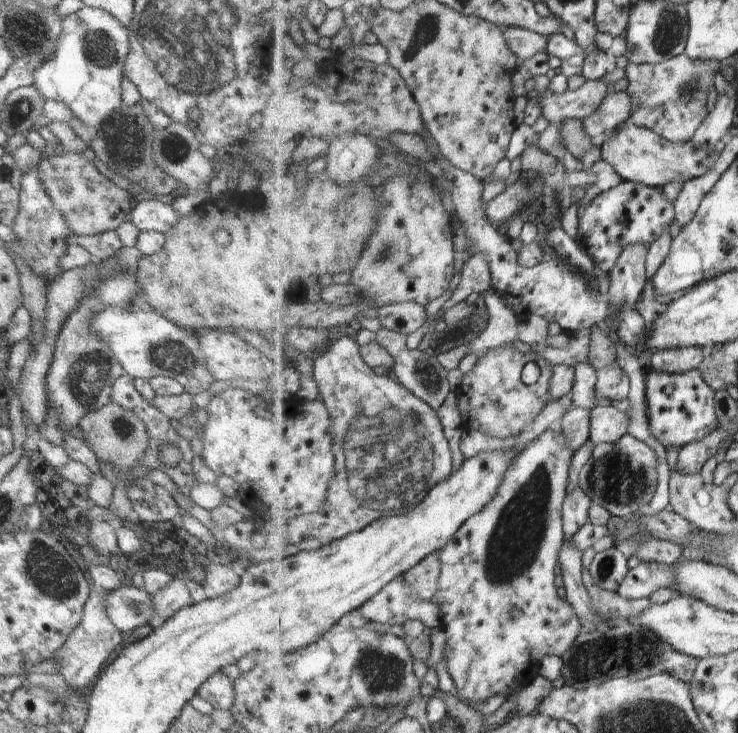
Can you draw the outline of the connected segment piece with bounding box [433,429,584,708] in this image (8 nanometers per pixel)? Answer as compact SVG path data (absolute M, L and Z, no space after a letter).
M547 429L530 445L519 452L515 458L515 466L507 472L507 480L504 482L499 494L492 499L492 502L484 508L481 513L471 516L468 522L463 524L455 539L448 543L446 547L439 551L439 557L442 563L442 570L439 580L439 587L433 600L441 609L443 609L442 627L447 636L447 645L445 650L445 658L448 662L448 670L453 684L457 690L457 698L464 704L474 707L476 704L484 704L486 700L490 700L492 696L500 694L507 695L514 694L518 688L524 685L520 680L522 676L512 676L512 664L514 662L540 662L544 660L544 656L558 655L563 657L575 646L576 639L579 638L581 632L584 630L582 620L579 614L575 612L569 599L560 598L558 594L558 586L554 584L554 576L546 578L546 566L556 566L561 562L561 552L564 543L566 543L567 532L564 528L563 508L567 500L567 494L570 488L570 466L572 466L572 456L574 456L573 448L567 443L565 434L562 430Z

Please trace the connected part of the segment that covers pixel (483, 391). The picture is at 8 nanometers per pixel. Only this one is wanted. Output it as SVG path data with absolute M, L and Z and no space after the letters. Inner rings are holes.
M509 347L492 349L466 374L463 387L459 391L470 397L470 406L473 407L466 426L499 439L518 436L531 430L534 420L545 412L546 405L553 400L551 384L554 375L555 366L539 352L524 354ZM532 361L540 366L541 376L537 383L528 385L522 380L522 374L526 364Z

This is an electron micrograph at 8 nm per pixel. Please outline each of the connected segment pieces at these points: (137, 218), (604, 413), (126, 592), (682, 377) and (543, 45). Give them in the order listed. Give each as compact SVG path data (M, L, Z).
M145 197L137 200L130 211L130 221L142 231L165 232L180 218L179 213L160 198Z
M616 403L609 407L594 407L591 411L591 440L596 445L616 444L629 433L630 423L628 410L618 409Z
M120 586L109 592L106 600L107 615L121 632L144 626L155 616L151 595L144 589Z
M649 367L647 397L652 432L667 452L671 447L681 452L685 446L720 431L722 424L717 415L717 390L712 388L700 369L665 373Z
M500 26L506 36L510 48L519 56L521 61L534 58L536 53L547 51L549 36L524 27Z

